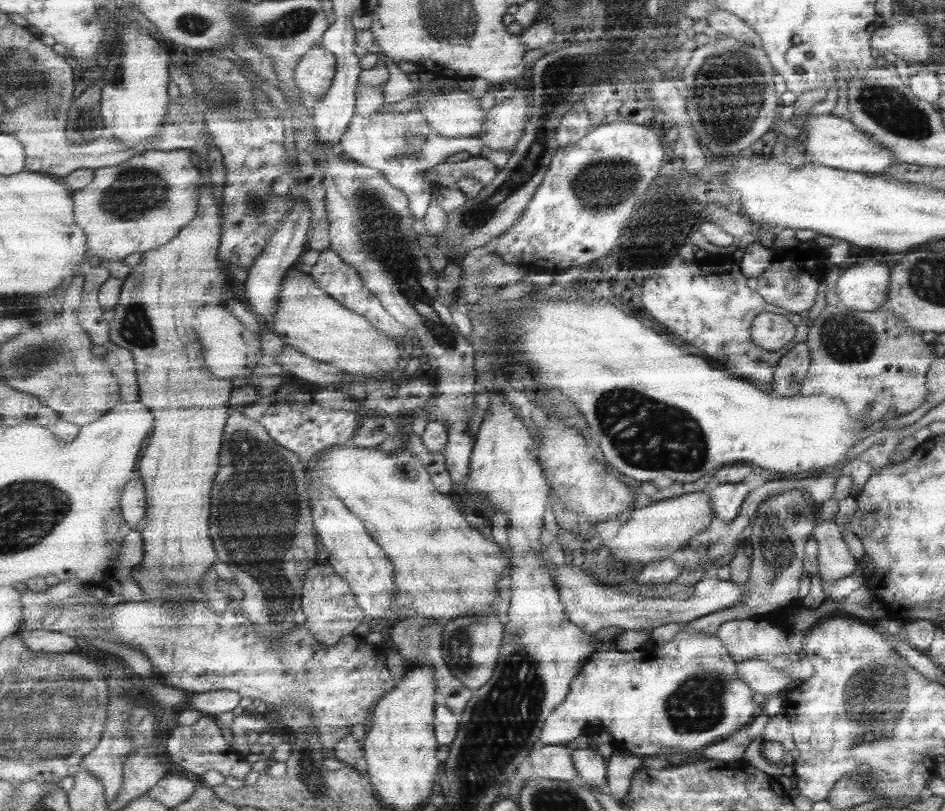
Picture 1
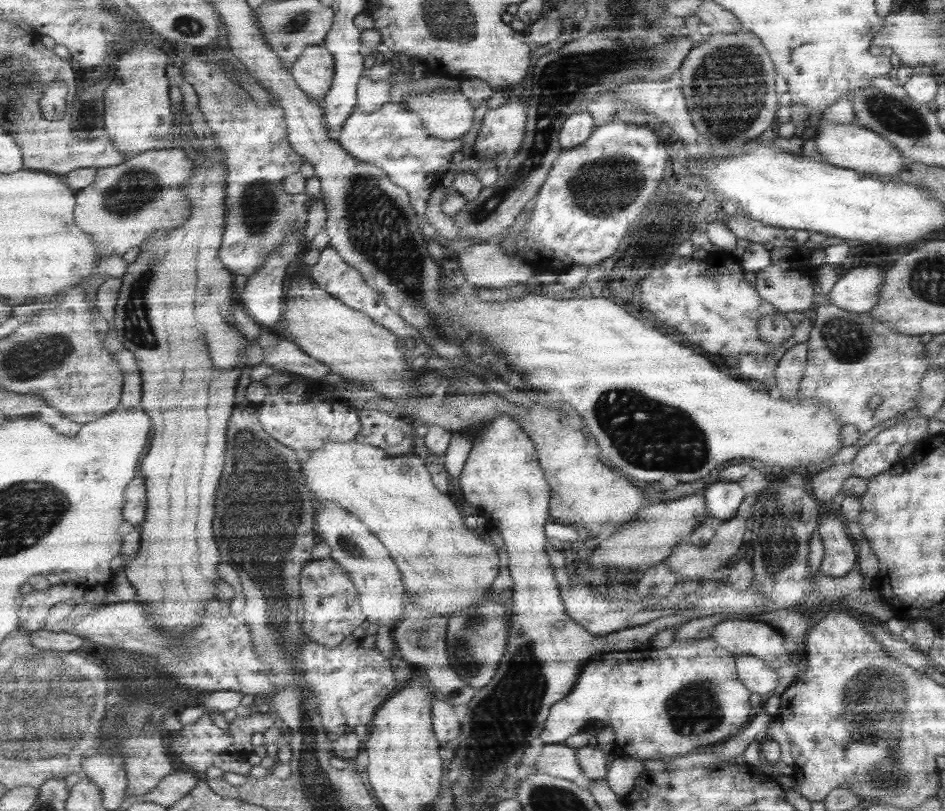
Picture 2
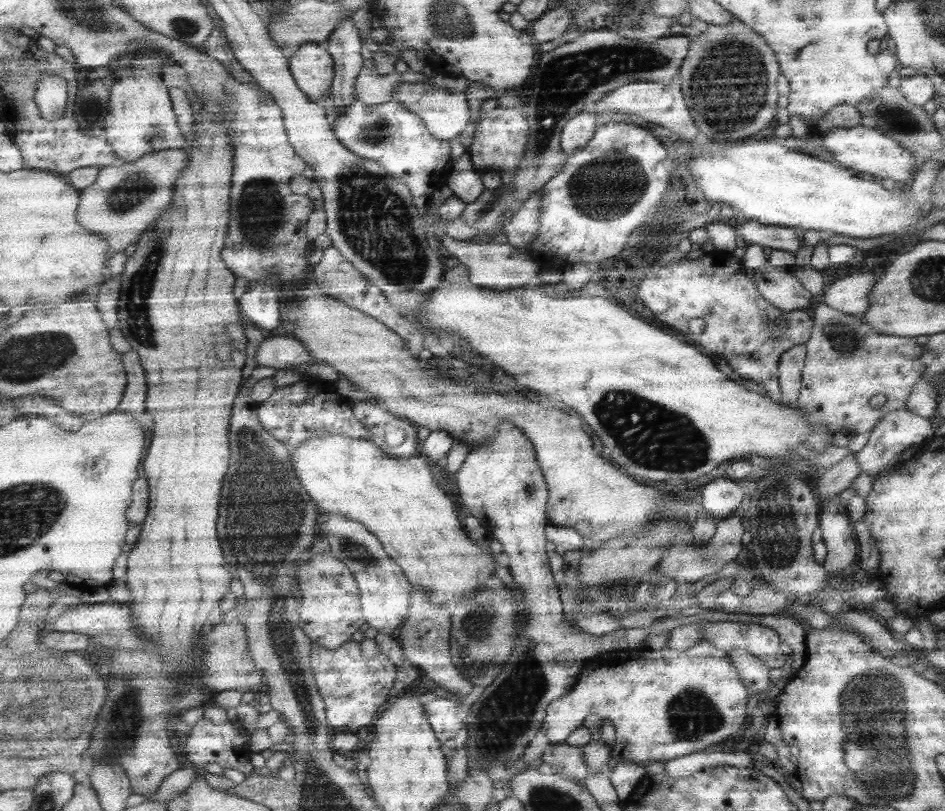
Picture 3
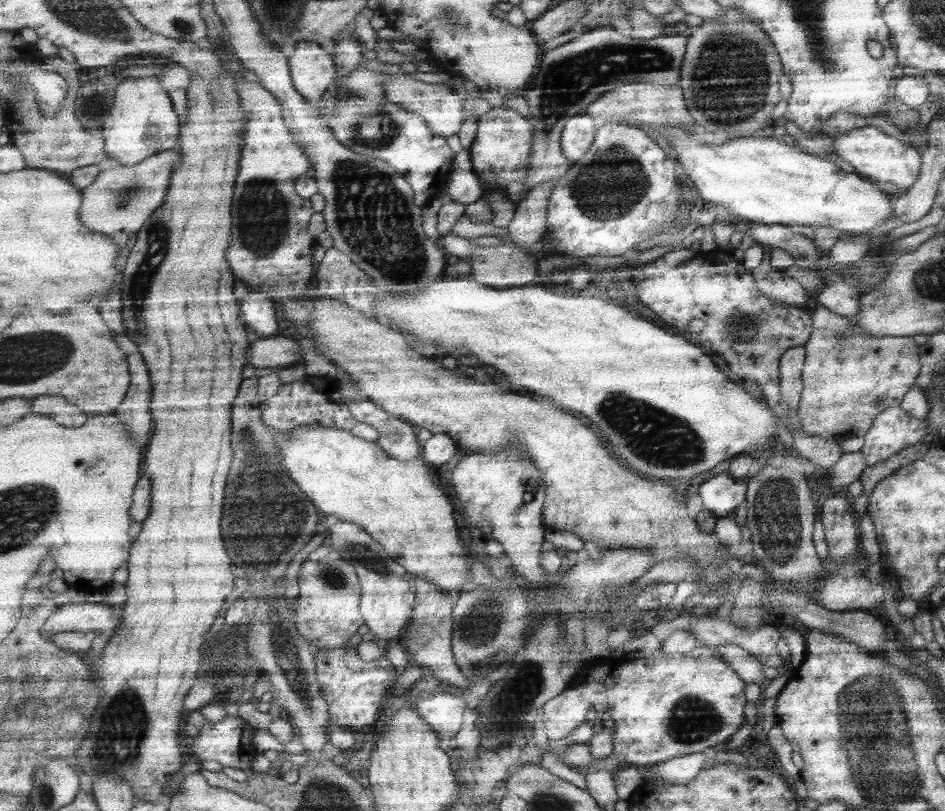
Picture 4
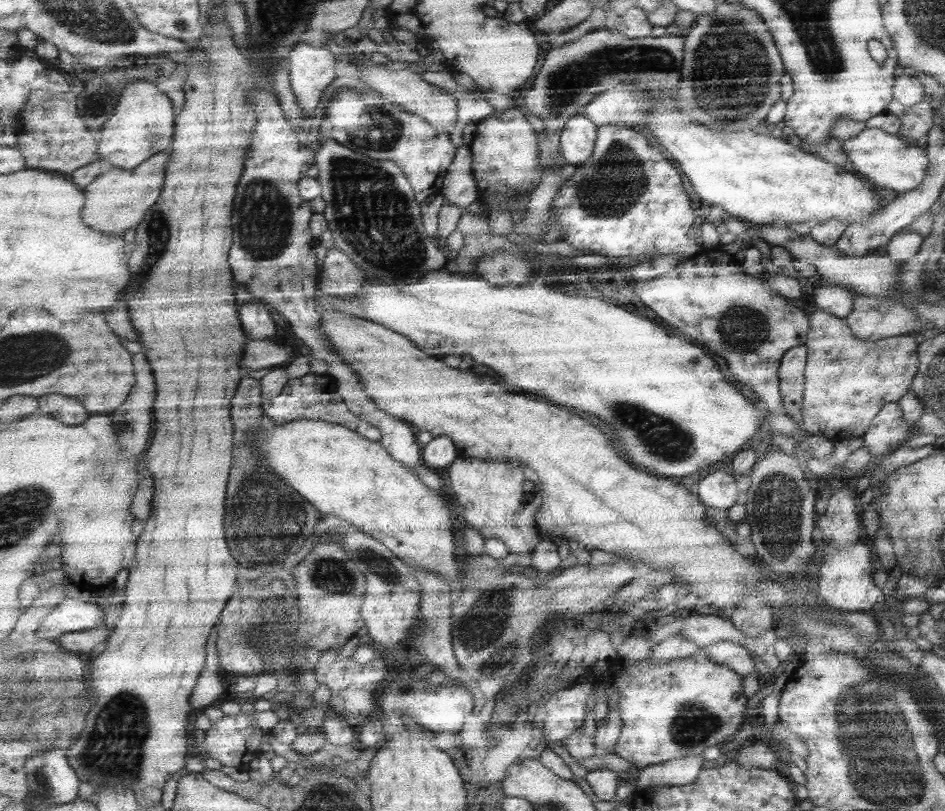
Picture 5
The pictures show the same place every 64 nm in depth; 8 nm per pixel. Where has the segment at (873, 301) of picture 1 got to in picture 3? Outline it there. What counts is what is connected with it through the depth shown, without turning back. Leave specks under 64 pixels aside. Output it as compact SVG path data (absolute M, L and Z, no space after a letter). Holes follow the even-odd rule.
M859 270L855 274L841 274L837 282L823 290L823 298L819 298L819 302L835 312L853 318L863 316L863 312L867 312L867 296L871 294L875 280L877 276L865 270Z

